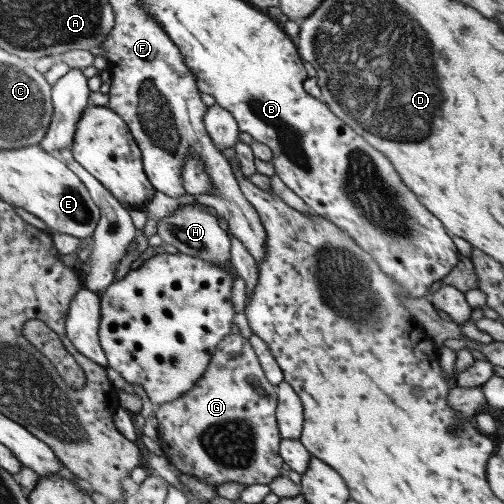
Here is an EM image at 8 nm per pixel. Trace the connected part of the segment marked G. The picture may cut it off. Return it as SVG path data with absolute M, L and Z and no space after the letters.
M228 334L217 343L198 381L175 400L154 409L163 456L173 462L179 472L203 480L212 487L229 481L246 486L269 484L285 470L278 453L280 435L274 415L275 407L275 386L265 378L250 342L241 335Z

